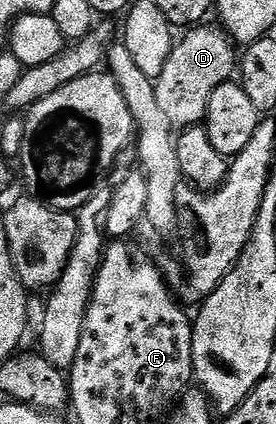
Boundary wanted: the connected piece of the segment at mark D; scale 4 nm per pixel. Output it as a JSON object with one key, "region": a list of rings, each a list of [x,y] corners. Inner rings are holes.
{"region":[[[198,25],[187,30],[183,34],[186,36],[175,42],[164,65],[164,73],[160,73],[154,85],[156,101],[174,129],[199,126],[205,120],[212,93],[216,93],[218,86],[227,82],[233,76],[230,74],[236,71],[236,47],[230,36],[217,26],[206,26]]]}

